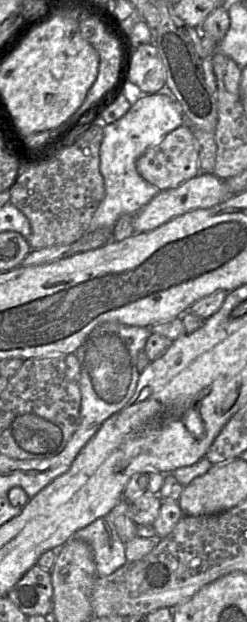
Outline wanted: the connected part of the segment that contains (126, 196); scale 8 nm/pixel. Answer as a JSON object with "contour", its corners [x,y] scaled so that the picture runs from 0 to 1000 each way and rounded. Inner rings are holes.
{"contour":[[[664,141],[636,151],[575,153],[494,190],[417,204],[417,223],[401,244],[401,273],[421,289],[425,315],[372,350],[364,370],[453,368],[494,346],[543,346],[640,312],[644,304],[591,293],[563,281],[551,272],[551,259],[587,241],[640,233],[680,214],[749,198],[725,167],[696,151]]]}

